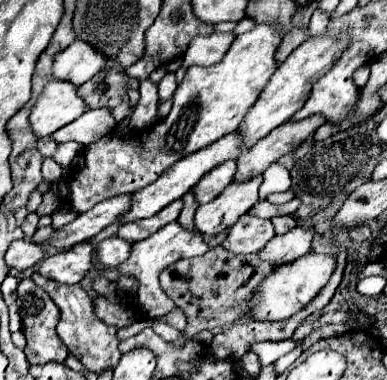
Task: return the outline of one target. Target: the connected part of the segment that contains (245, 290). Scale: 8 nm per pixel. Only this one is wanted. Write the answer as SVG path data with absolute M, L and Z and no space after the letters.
M221 246L211 248L203 256L179 260L171 266L167 266L161 272L161 288L163 292L187 314L187 326L181 332L183 336L173 340L171 344L175 348L181 348L185 342L189 342L193 336L197 336L201 330L215 330L229 326L235 320L245 320L249 298L253 296L257 284L273 270L275 266L269 262L261 262L257 254L245 254L235 256Z

